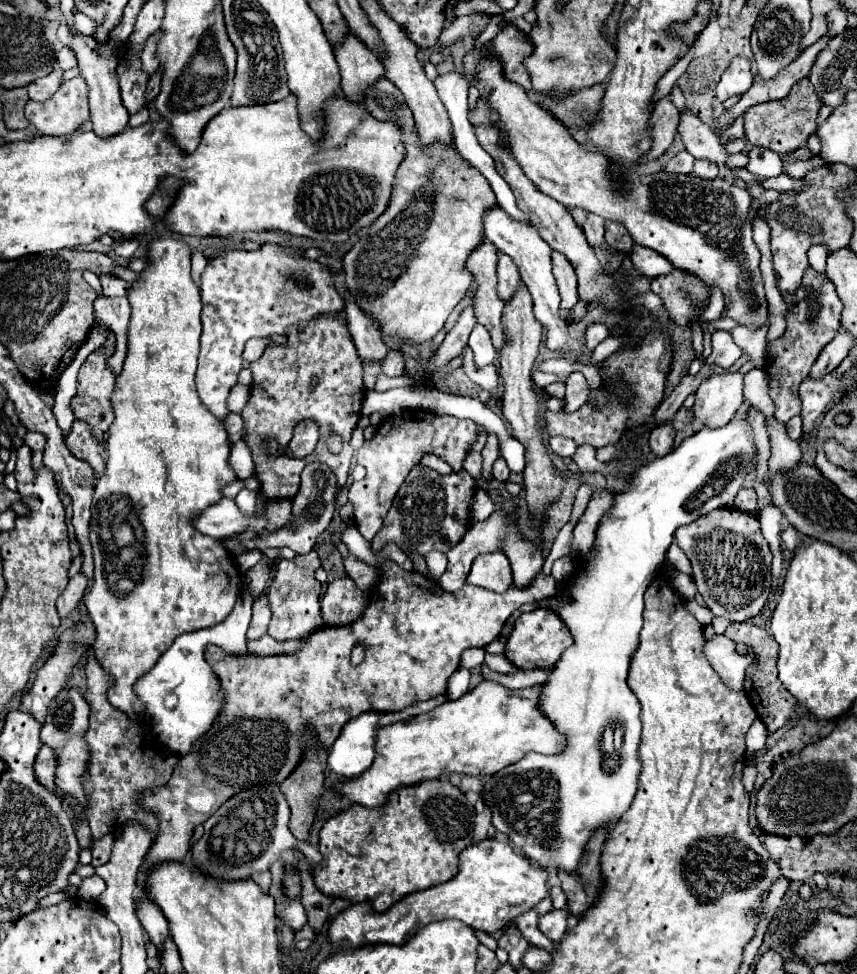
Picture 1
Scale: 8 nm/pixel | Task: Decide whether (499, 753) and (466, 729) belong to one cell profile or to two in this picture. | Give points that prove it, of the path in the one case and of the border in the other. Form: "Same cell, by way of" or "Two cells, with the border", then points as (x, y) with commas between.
Same cell, by way of (481, 740)

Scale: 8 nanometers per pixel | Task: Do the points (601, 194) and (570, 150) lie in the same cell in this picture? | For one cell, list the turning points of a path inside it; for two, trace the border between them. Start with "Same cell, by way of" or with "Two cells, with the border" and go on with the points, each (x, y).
Same cell, by way of (579, 190)

